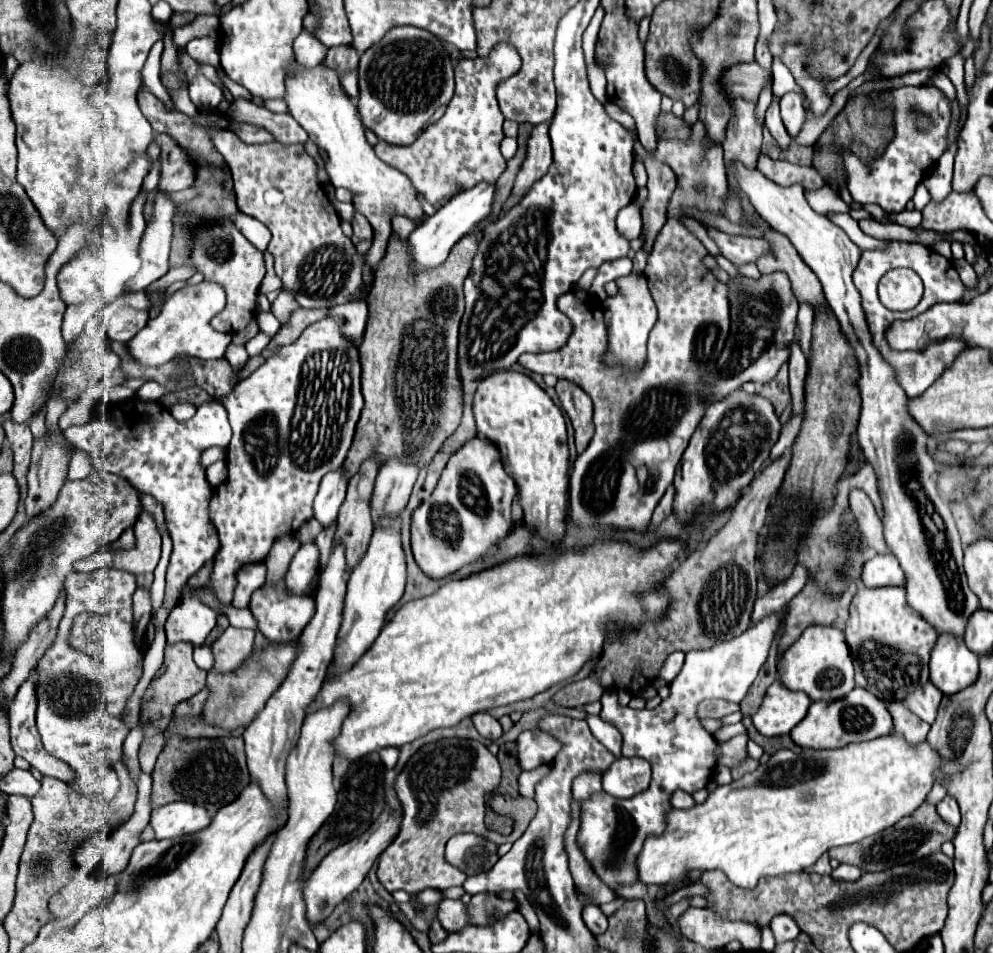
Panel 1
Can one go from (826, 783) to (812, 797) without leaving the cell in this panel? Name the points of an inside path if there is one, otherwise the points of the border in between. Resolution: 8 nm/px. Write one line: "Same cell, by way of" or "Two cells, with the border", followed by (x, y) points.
Same cell, by way of (818, 788)

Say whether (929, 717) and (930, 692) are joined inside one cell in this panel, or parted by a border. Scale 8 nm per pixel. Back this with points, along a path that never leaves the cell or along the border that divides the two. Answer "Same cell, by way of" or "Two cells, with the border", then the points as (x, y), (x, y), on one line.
Same cell, by way of (928, 705)

